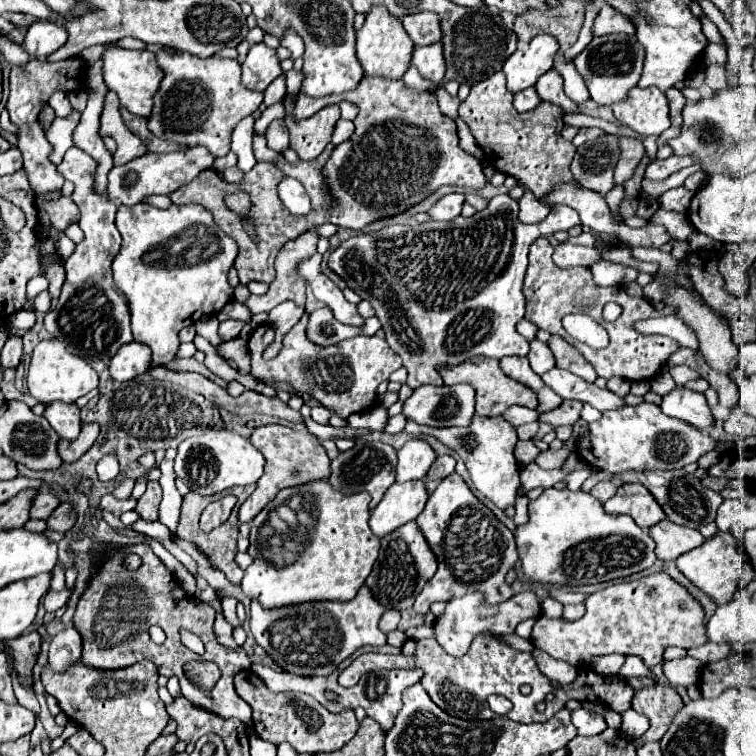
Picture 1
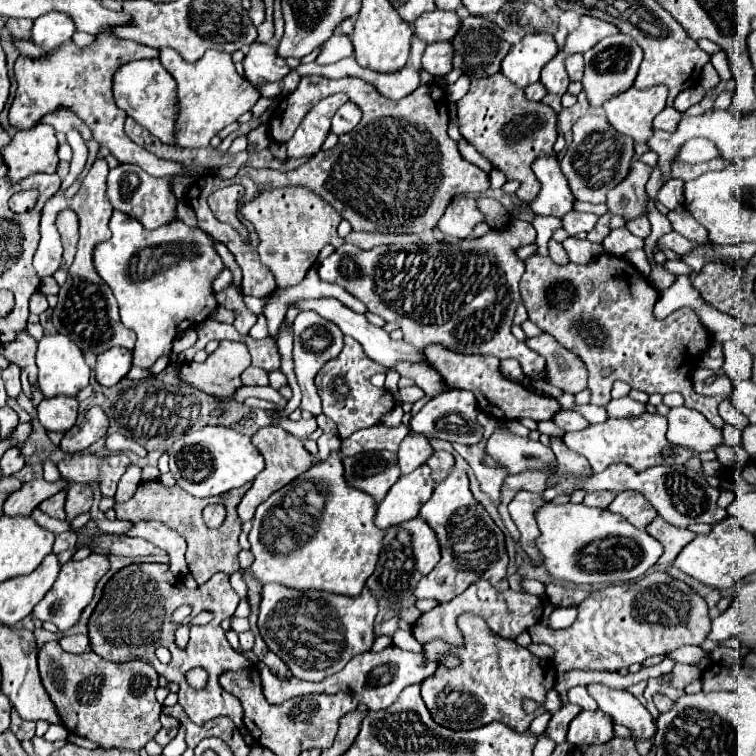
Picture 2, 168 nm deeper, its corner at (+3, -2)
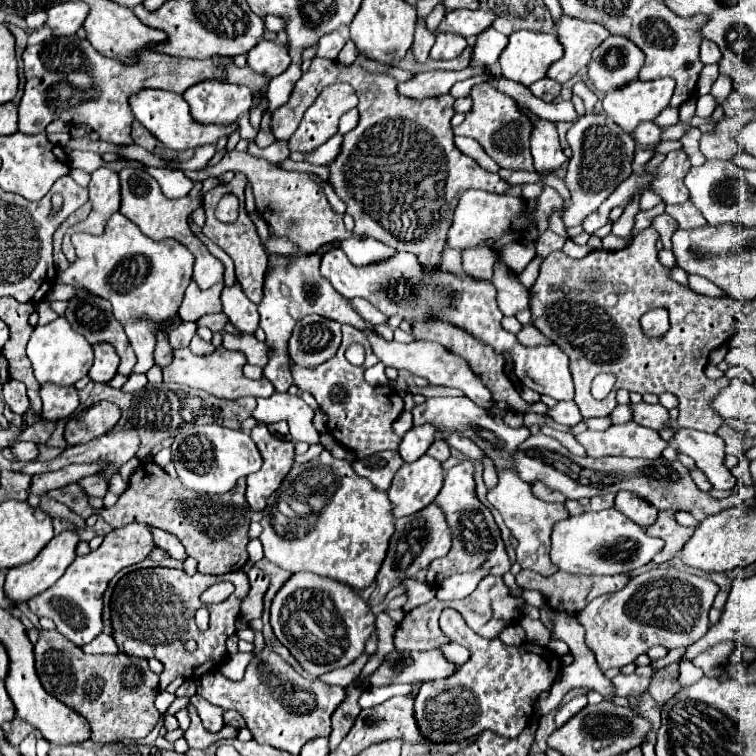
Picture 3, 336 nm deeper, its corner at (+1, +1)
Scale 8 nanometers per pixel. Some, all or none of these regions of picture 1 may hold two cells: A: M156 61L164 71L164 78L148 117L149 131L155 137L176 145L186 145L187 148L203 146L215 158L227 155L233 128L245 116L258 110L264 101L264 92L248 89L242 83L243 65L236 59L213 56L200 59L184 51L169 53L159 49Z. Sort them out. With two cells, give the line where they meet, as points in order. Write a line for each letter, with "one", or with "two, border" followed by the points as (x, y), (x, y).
A: one

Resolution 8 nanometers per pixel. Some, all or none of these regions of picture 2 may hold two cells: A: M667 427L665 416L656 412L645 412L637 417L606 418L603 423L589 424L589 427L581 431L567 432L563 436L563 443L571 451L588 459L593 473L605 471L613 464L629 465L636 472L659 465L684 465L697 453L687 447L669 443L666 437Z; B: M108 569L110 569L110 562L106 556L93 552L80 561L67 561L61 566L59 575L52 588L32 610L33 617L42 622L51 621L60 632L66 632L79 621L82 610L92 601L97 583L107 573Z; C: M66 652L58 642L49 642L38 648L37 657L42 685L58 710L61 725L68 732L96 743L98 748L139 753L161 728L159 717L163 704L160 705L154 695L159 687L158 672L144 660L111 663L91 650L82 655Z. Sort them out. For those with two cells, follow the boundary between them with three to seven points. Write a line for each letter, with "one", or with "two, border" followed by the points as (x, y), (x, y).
A: one
B: one
C: one

